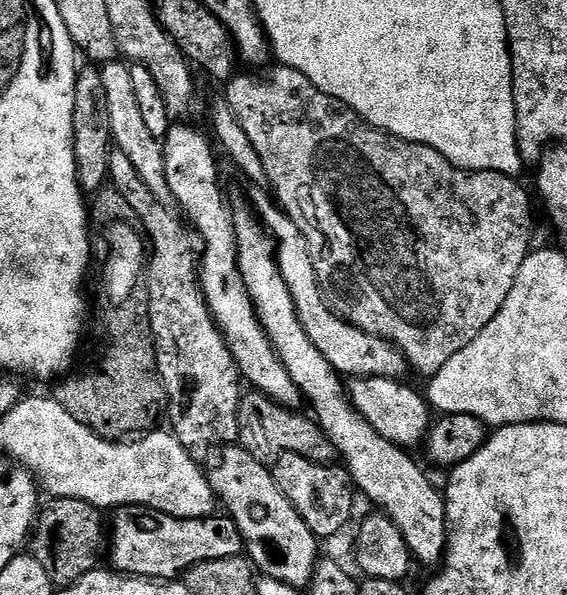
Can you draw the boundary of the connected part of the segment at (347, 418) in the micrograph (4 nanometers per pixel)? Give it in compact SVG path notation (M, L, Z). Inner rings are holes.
M237 210L232 216L232 225L236 230L236 260L256 316L270 337L277 357L282 365L286 365L301 396L312 406L311 414L336 447L337 456L347 467L357 492L363 498L365 495L376 506L373 508L388 515L390 521L398 525L402 537L406 539L408 552L417 564L439 568L444 562L444 552L448 550L448 518L441 488L436 488L424 476L423 469L408 456L411 454L405 448L386 441L386 437L382 437L382 433L378 433L366 417L352 408L352 400L348 397L340 372L332 368L330 361L314 349L310 337L306 337L306 329L302 329L290 289L284 284L280 265L276 262L273 244L253 212L248 211Z

